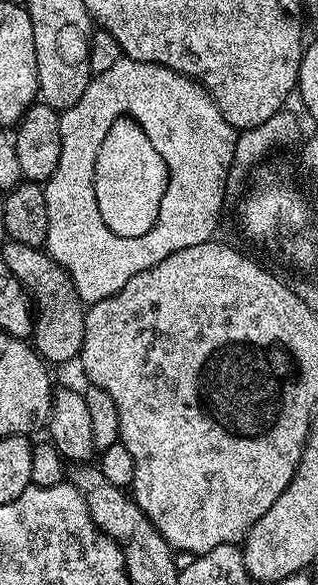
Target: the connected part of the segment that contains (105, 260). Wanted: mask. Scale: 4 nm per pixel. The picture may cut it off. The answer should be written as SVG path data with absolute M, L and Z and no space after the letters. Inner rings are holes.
M122 56L107 72L94 74L87 84L87 92L79 96L79 104L61 114L61 151L55 172L44 183L47 196L47 240L44 251L54 258L71 276L75 292L79 292L82 302L92 304L115 296L139 272L167 260L183 248L195 248L195 244L214 241L217 221L221 218L221 205L225 202L225 177L233 166L238 131L223 116L223 112L213 102L213 97L186 74L176 74L165 66L150 62L136 62ZM132 109L148 130L154 146L168 158L173 166L173 180L161 206L158 226L139 236L119 236L115 227L103 219L99 197L92 190L93 146L100 141L105 127L122 110Z

